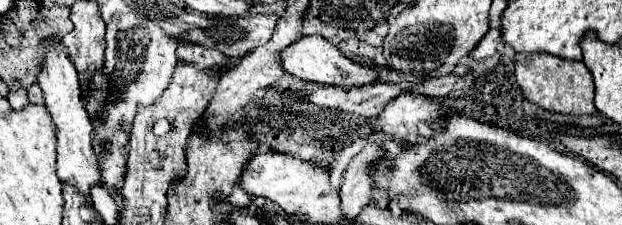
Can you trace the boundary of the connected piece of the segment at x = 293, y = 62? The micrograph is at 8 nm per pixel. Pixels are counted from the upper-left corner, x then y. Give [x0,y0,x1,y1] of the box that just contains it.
[280,35,378,87]

